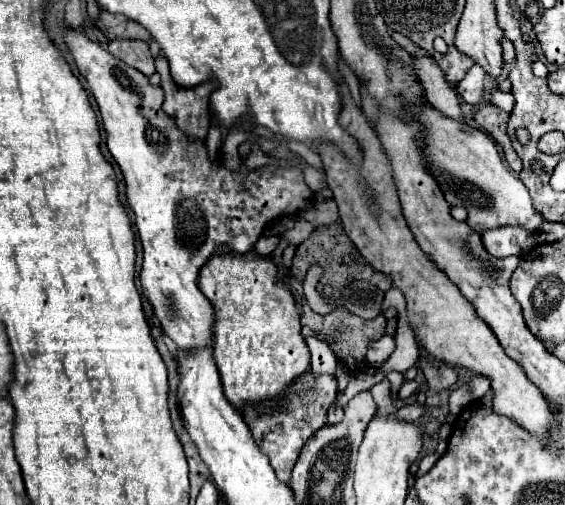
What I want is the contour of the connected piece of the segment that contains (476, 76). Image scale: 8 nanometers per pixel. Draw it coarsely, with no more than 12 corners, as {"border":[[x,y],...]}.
{"border":[[473,65],[457,83],[457,91],[465,103],[483,99],[485,75]]}

